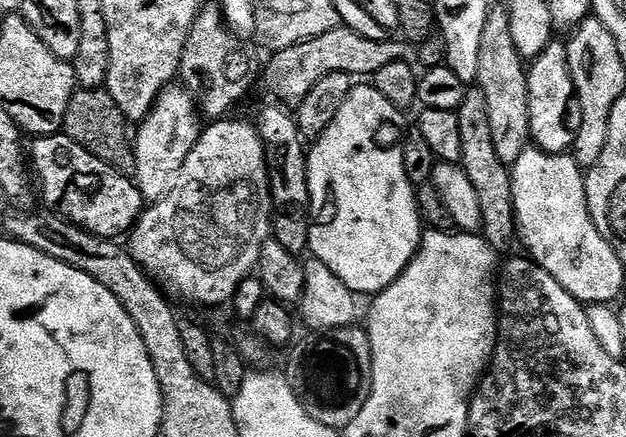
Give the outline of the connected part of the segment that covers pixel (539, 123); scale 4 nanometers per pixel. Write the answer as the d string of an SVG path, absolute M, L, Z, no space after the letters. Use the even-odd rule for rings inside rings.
M553 42L531 61L528 68L528 105L530 106L531 143L550 154L568 154L574 148L574 128L568 125L568 107L574 104L572 75L568 50L563 43Z

